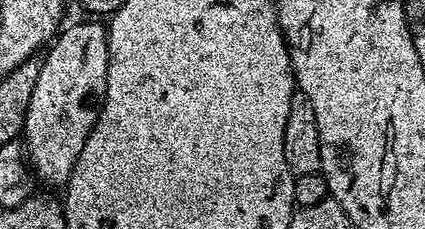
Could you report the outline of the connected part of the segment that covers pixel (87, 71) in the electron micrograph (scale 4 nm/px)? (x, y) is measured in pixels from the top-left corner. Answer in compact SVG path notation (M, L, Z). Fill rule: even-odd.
M84 19L88 20L65 27L47 45L40 61L38 82L34 82L34 94L30 97L30 110L26 110L22 144L31 171L44 184L67 185L74 162L96 124L98 105L104 99L108 81L108 30L96 21L99 19Z

